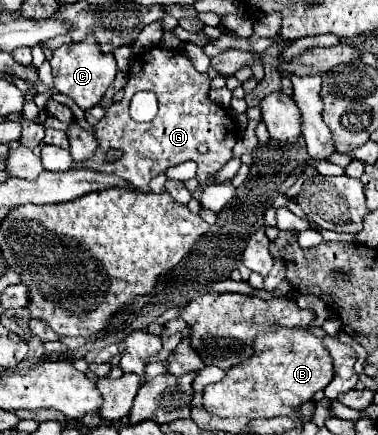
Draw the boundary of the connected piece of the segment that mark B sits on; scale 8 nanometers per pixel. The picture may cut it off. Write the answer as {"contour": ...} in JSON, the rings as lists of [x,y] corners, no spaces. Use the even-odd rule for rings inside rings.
{"contour":[[[282,328],[278,332],[260,332],[252,342],[254,354],[246,362],[238,362],[232,366],[226,376],[216,382],[208,384],[202,392],[202,406],[210,414],[216,414],[220,418],[232,418],[232,416],[246,416],[246,418],[272,418],[272,416],[292,416],[294,410],[302,404],[312,400],[312,396],[318,390],[324,390],[334,376],[332,370],[332,358],[328,350],[322,346],[322,340],[312,336],[304,328]]]}

